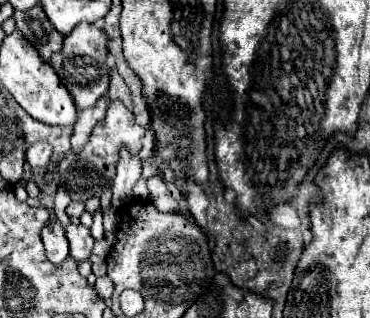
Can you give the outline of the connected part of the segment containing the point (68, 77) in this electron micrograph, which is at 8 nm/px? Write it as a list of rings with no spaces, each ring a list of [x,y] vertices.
[[[80,23],[72,31],[72,35],[64,37],[64,47],[52,55],[50,63],[58,71],[62,83],[68,87],[68,91],[74,95],[78,109],[94,107],[96,101],[108,91],[108,37],[102,29],[90,23]]]

